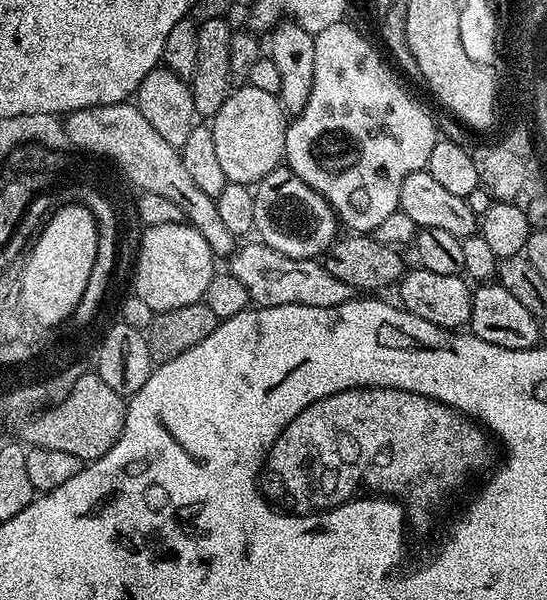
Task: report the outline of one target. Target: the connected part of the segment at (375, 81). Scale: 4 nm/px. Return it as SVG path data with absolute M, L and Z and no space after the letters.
M346 20L333 23L333 27L325 27L325 31L314 34L315 50L313 51L313 91L305 103L305 107L299 114L288 124L287 134L285 135L285 165L290 169L294 176L304 181L313 191L317 191L323 196L329 204L335 216L339 218L344 226L347 225L352 234L367 235L371 229L379 229L394 213L399 209L399 196L401 195L401 183L409 179L409 175L426 170L427 160L433 151L437 140L435 134L435 121L403 90L404 82L391 74L392 66L383 62L384 54L374 49L353 26L347 25Z

